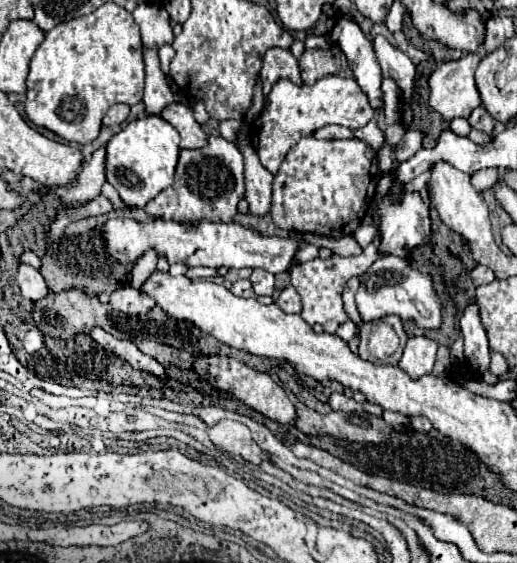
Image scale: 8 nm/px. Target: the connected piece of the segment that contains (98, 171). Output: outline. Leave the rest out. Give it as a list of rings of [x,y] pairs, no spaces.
[[[101,145],[93,153],[93,157],[87,163],[83,163],[77,181],[71,187],[59,191],[65,205],[77,205],[97,197],[101,193],[103,183],[105,183],[105,145]]]

